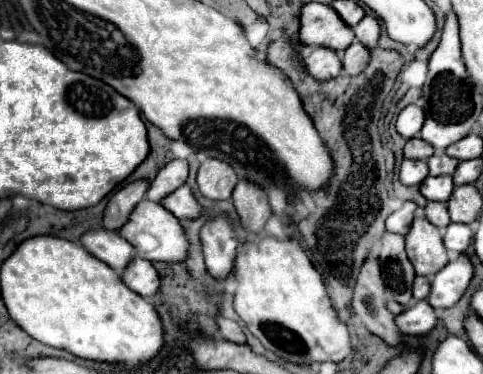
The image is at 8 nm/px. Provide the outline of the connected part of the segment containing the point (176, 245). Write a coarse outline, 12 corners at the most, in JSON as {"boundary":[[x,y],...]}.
{"boundary":[[142,200],[120,228],[144,260],[188,260],[186,228]]}

